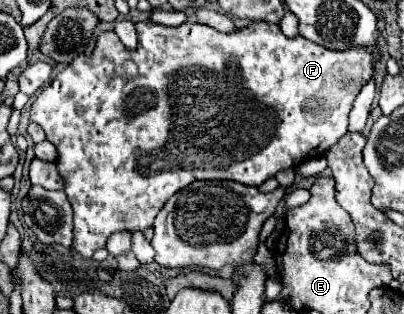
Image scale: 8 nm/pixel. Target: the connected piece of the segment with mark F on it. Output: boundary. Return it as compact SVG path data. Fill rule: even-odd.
M152 21L136 23L138 31L138 47L134 51L128 51L114 31L100 33L96 39L96 47L90 55L78 55L70 65L66 65L52 81L50 85L36 97L30 109L30 121L38 123L46 139L56 145L58 159L56 167L64 181L64 193L68 195L72 209L74 209L74 243L72 249L80 253L84 259L92 259L92 255L106 247L106 241L116 231L146 231L154 225L154 219L158 211L164 207L164 203L184 189L186 185L198 181L198 179L232 179L244 185L260 185L266 179L274 177L278 171L298 167L300 163L324 155L338 139L348 131L348 115L352 111L354 99L360 93L360 89L372 79L376 71L376 63L380 61L378 47L356 47L346 51L332 51L326 47L320 47L316 43L310 43L304 37L288 39L278 25L274 23L250 23L250 27L244 27L234 33L220 33L216 29L210 29L208 25L200 25L194 21L186 21L178 27L164 27L156 25Z

